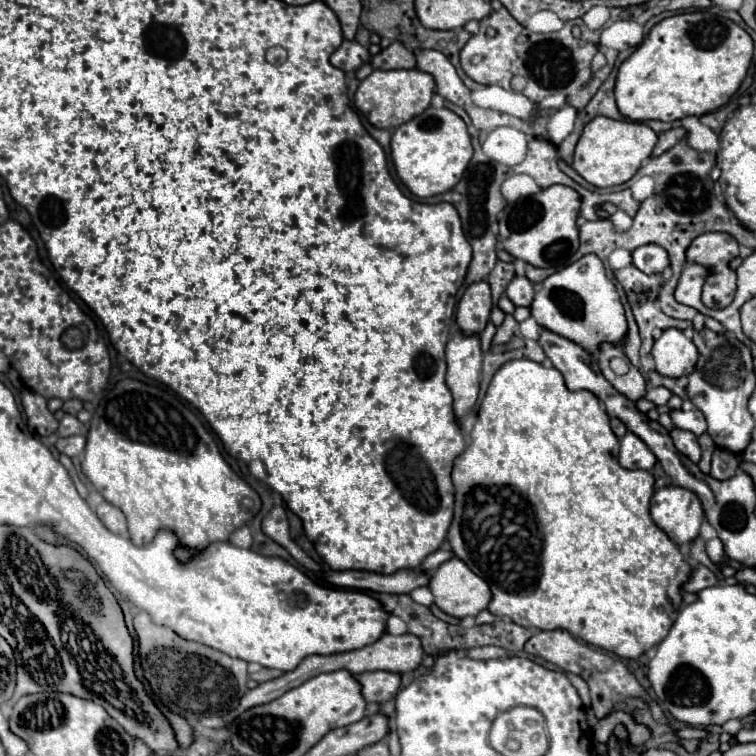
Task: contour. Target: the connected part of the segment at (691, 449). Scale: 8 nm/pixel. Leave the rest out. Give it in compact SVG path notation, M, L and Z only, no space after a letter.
M673 428L669 434L671 434L671 440L673 440L675 448L677 448L681 454L685 454L691 462L699 462L699 460L701 460L701 448L699 448L697 436L695 436L693 432Z

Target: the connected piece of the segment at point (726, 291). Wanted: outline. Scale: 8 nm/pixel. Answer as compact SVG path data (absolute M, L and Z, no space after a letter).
M707 232L707 234L701 234L697 236L687 252L687 262L695 262L695 264L701 264L709 270L707 278L705 278L705 286L703 286L703 304L707 308L725 308L731 304L733 296L735 296L735 280L737 280L737 274L735 270L729 266L729 262L739 256L739 244L733 236L729 234L723 234L723 232Z

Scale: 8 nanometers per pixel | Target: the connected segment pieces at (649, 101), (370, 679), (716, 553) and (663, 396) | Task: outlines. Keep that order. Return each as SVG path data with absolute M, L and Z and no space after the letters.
M687 12L675 14L651 28L643 44L621 64L615 82L615 100L619 112L635 122L661 120L673 122L685 116L703 116L727 104L727 100L741 86L747 68L753 58L753 40L751 36L733 20L721 18L711 12Z
M363 672L363 674L357 674L355 680L361 686L361 694L365 702L385 704L387 700L395 698L401 676L393 672Z
M711 538L711 540L707 540L707 554L709 554L709 558L711 558L715 564L721 562L721 560L725 558L723 544L721 544L719 538Z
M649 386L645 398L647 398L649 402L657 404L657 406L663 406L663 404L667 404L667 400L671 398L671 392L669 392L667 388L655 388L655 386Z

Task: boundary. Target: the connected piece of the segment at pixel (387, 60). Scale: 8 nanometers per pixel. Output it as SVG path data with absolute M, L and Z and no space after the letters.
M393 42L377 56L371 58L375 70L395 70L395 68L415 68L415 54L407 50L401 42Z

